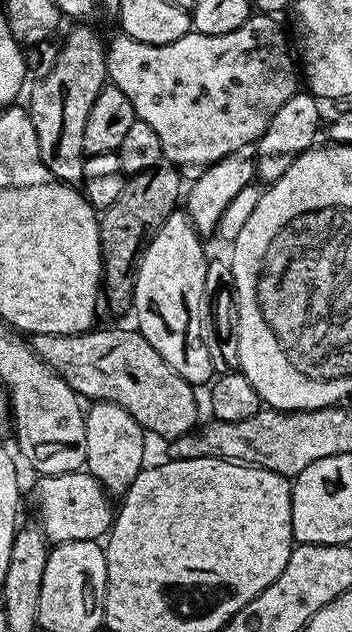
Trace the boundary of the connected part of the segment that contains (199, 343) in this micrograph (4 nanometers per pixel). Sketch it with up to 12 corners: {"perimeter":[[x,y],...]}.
{"perimeter":[[173,210],[140,255],[135,329],[195,388],[210,258]]}

